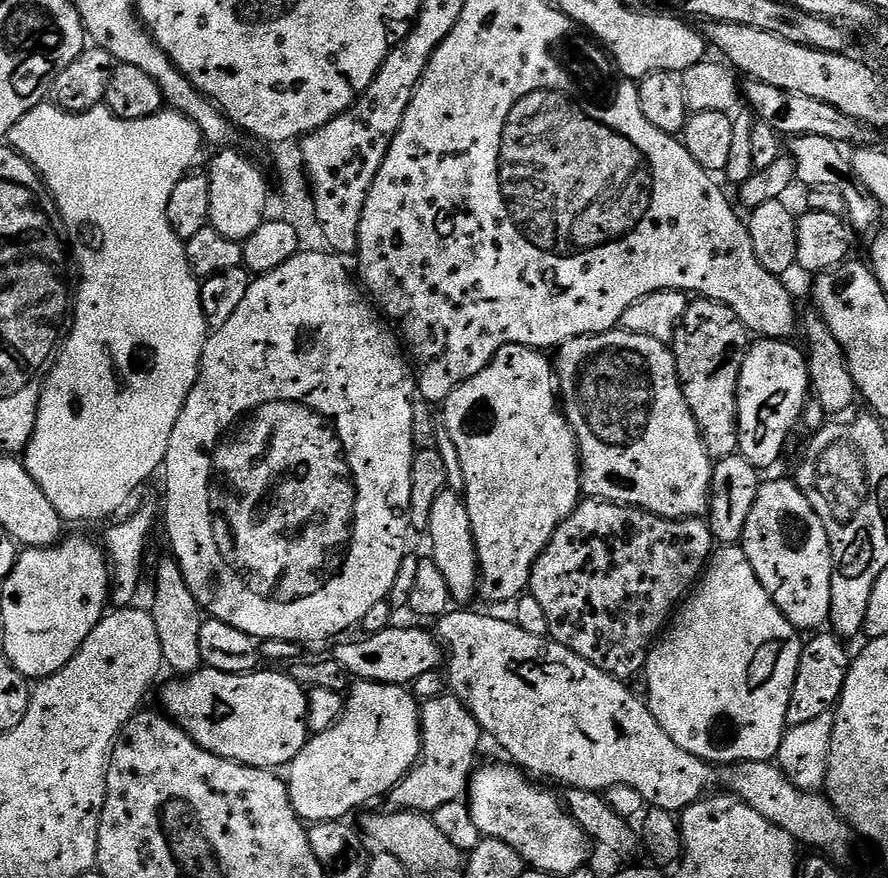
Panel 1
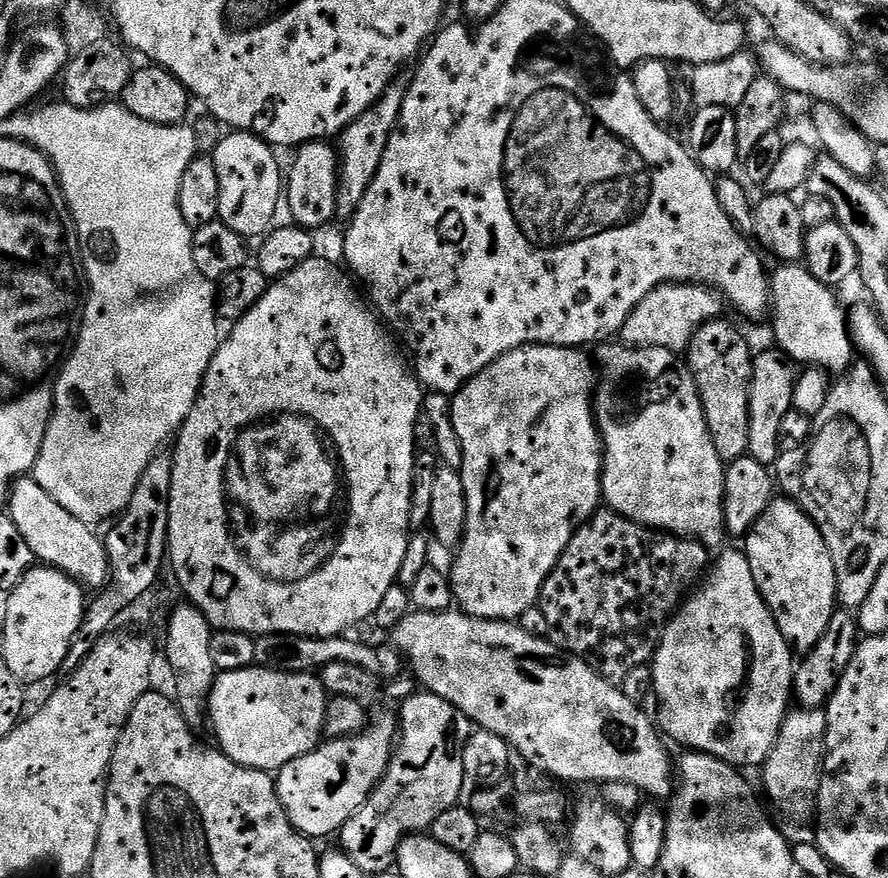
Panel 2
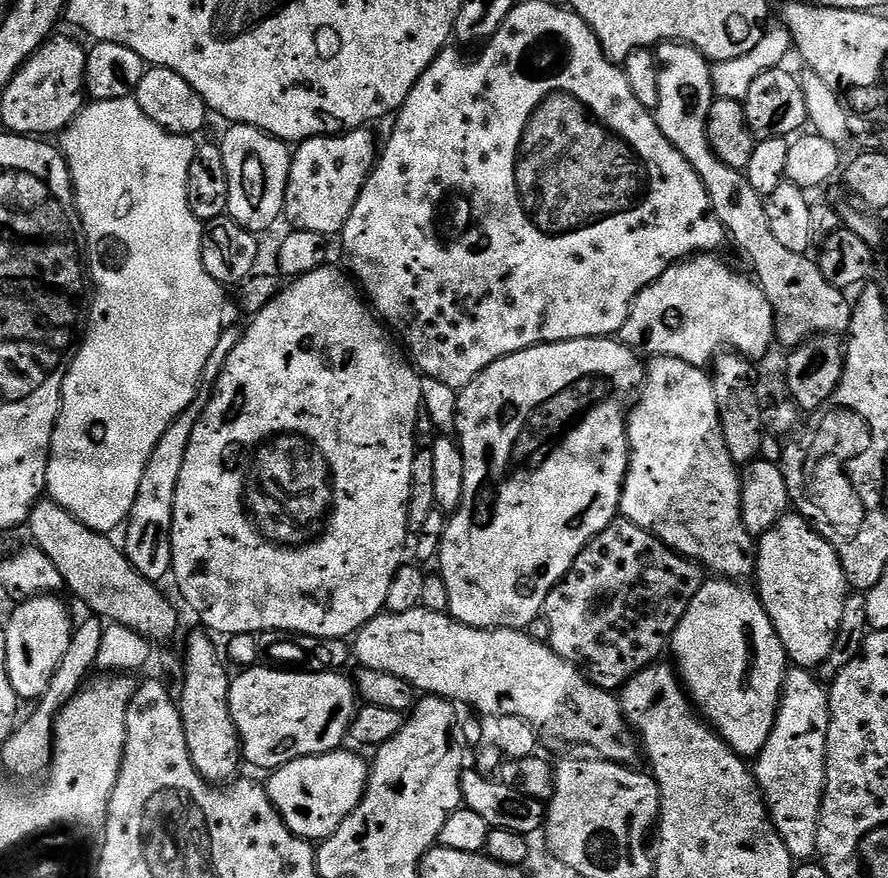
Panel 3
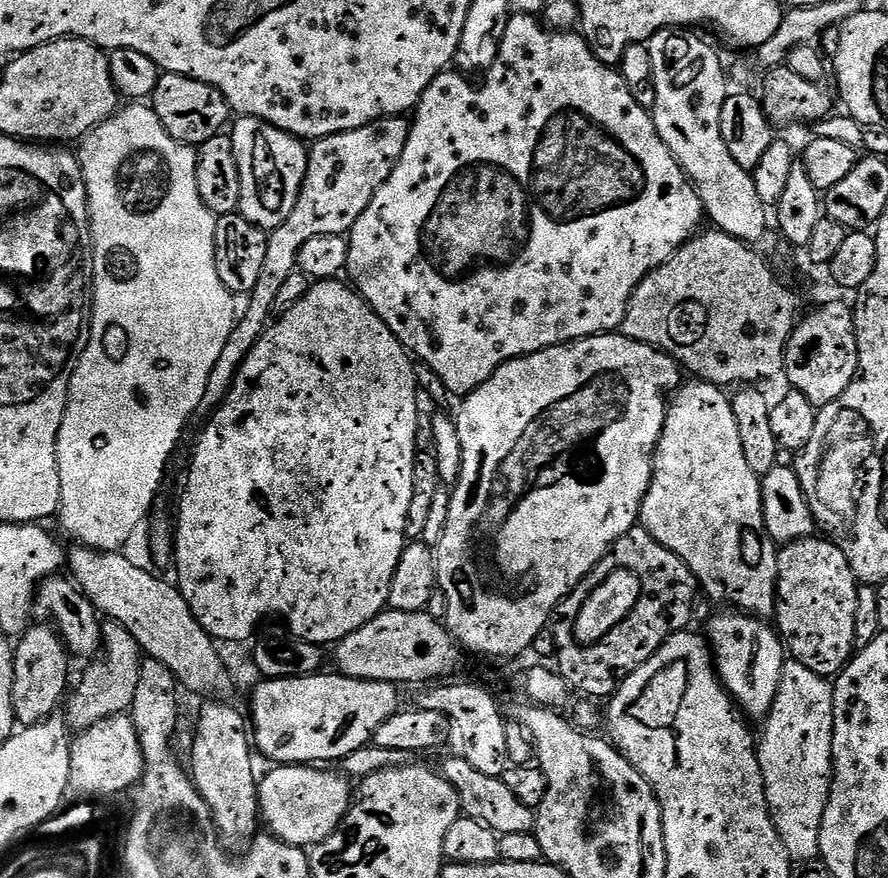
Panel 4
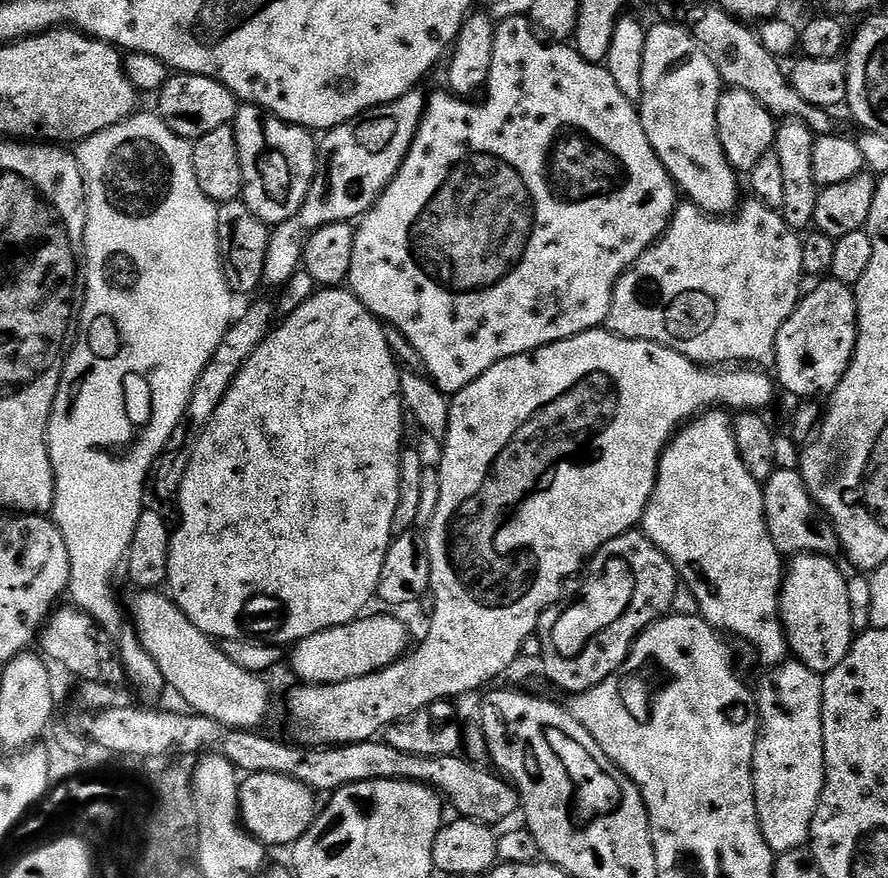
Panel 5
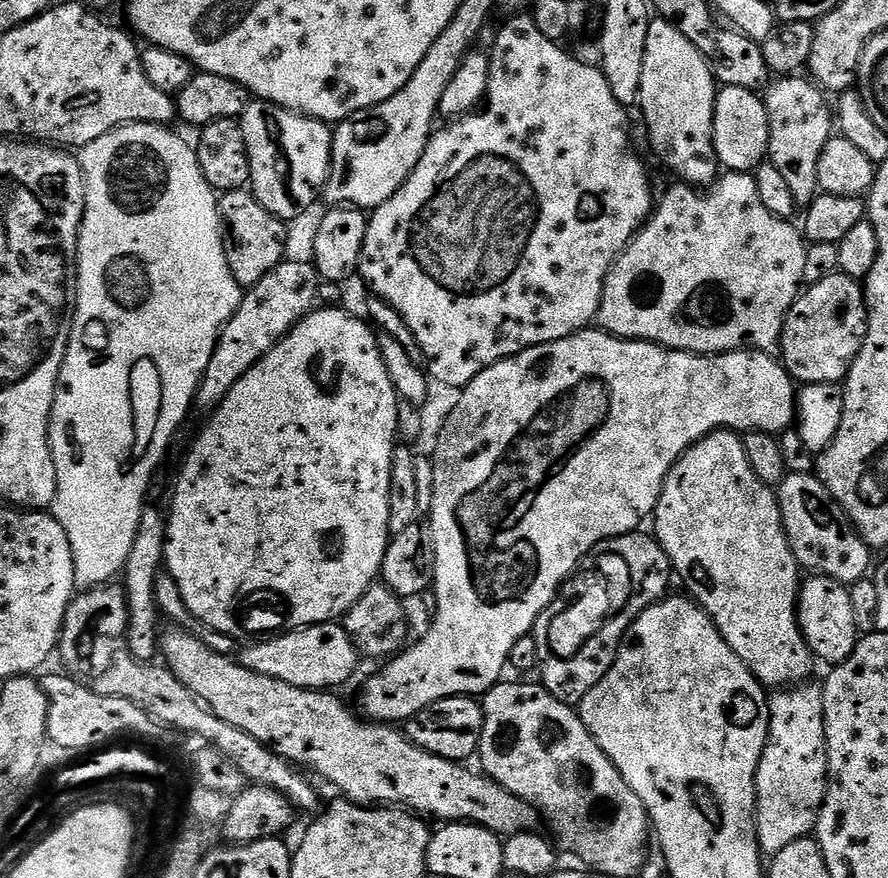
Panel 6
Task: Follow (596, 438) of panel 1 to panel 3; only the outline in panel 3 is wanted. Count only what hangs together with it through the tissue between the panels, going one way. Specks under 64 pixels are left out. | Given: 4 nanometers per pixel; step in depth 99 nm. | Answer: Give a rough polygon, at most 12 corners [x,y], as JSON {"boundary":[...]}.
{"boundary":[[651,357],[619,515],[756,570],[711,375]]}

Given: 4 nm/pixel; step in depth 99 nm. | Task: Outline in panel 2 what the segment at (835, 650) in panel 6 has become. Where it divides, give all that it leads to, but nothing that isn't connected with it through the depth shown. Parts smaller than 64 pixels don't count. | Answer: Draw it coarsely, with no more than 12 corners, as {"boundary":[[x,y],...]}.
{"boundary":[[794,500],[742,540],[789,648],[807,654],[838,611],[834,558]]}

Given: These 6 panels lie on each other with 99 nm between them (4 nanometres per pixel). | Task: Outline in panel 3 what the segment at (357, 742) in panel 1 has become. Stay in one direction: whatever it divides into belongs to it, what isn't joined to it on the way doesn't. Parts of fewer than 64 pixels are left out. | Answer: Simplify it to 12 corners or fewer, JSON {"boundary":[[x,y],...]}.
{"boundary":[[337,750],[275,769],[286,826],[323,842],[360,805],[369,761]]}

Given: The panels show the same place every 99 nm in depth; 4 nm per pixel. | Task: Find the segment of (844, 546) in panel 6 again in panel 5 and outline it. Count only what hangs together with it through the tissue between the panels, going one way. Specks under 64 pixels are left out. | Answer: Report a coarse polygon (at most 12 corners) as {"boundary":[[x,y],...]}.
{"boundary":[[799,471],[762,487],[781,554],[841,551],[836,527]]}

